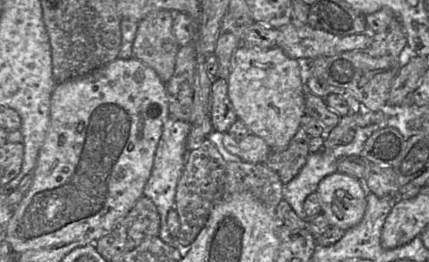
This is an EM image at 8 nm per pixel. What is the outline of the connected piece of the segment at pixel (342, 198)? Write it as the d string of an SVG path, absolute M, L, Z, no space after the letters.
M337 171L323 178L316 192L330 227L347 231L363 219L369 192L361 180Z

